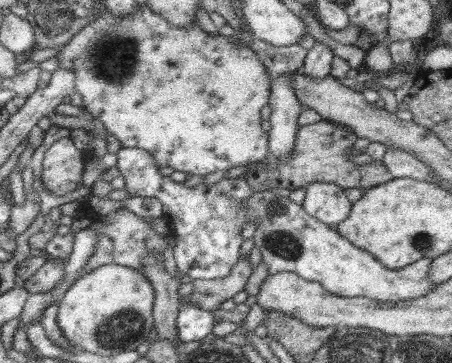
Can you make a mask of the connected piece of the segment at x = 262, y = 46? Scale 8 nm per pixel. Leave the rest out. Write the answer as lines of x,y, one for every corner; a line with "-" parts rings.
251,37
248,45
253,51
257,52
257,56
261,59
261,62
267,66
267,72
269,72
269,79
273,80
279,74
289,74
304,65
304,59
306,56
306,50
298,43
289,46
276,46
266,41

